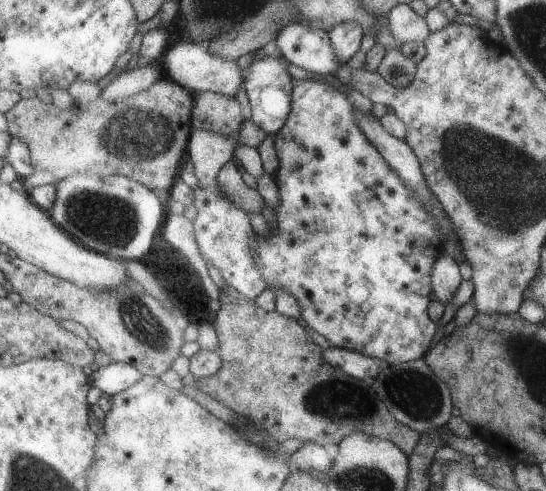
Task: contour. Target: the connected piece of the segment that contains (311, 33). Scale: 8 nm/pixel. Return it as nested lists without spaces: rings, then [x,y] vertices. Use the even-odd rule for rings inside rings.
[[[290,21],[276,33],[274,42],[287,62],[314,74],[334,75],[341,67],[341,61],[333,53],[330,37],[322,29]]]

